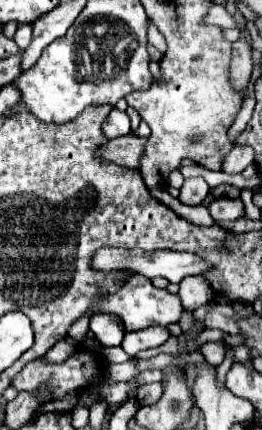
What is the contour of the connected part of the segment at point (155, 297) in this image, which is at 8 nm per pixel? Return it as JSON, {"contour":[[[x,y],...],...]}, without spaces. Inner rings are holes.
{"contour":[[[131,276],[131,280],[125,280],[125,284],[121,288],[117,288],[115,292],[105,292],[99,296],[99,300],[95,302],[95,306],[91,306],[91,312],[85,312],[83,318],[75,321],[68,331],[68,335],[77,342],[84,342],[86,333],[89,330],[89,320],[95,314],[115,314],[123,320],[123,326],[127,332],[131,330],[145,330],[151,326],[167,326],[171,322],[179,322],[183,306],[177,294],[169,294],[167,290],[159,290],[151,284],[149,278],[143,276]]]}

